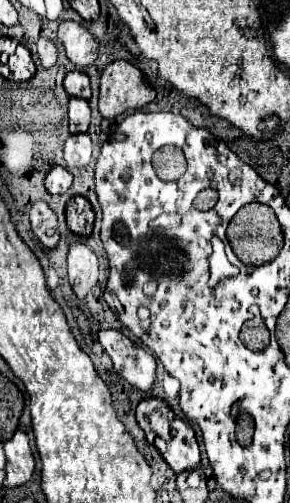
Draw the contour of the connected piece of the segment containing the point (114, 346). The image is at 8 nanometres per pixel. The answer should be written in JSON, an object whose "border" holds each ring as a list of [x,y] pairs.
{"border":[[[100,329],[98,341],[114,361],[116,373],[132,383],[136,389],[148,393],[156,375],[154,355],[148,353],[144,347],[132,343],[118,329]]]}

